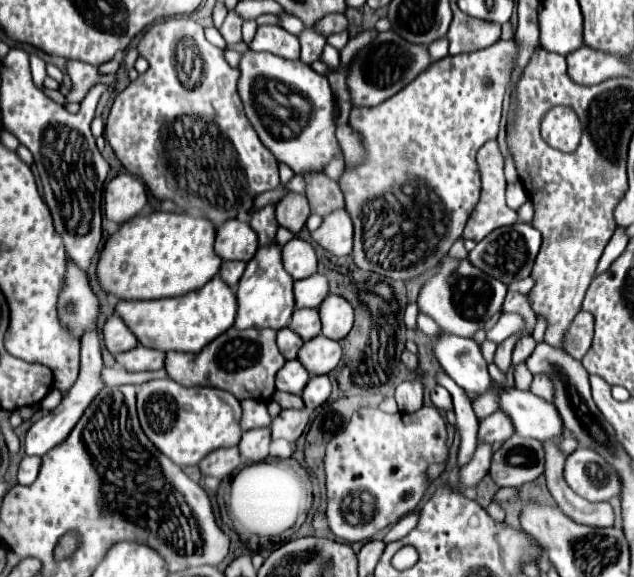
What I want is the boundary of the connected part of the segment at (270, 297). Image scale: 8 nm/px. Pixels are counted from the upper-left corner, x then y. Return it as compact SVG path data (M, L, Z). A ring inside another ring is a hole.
M267 245L261 247L255 257L247 263L247 273L243 273L243 281L237 285L237 317L235 327L247 329L247 327L269 327L269 329L283 329L289 325L293 315L295 299L293 299L293 279L287 275L287 271L281 265L281 247Z

